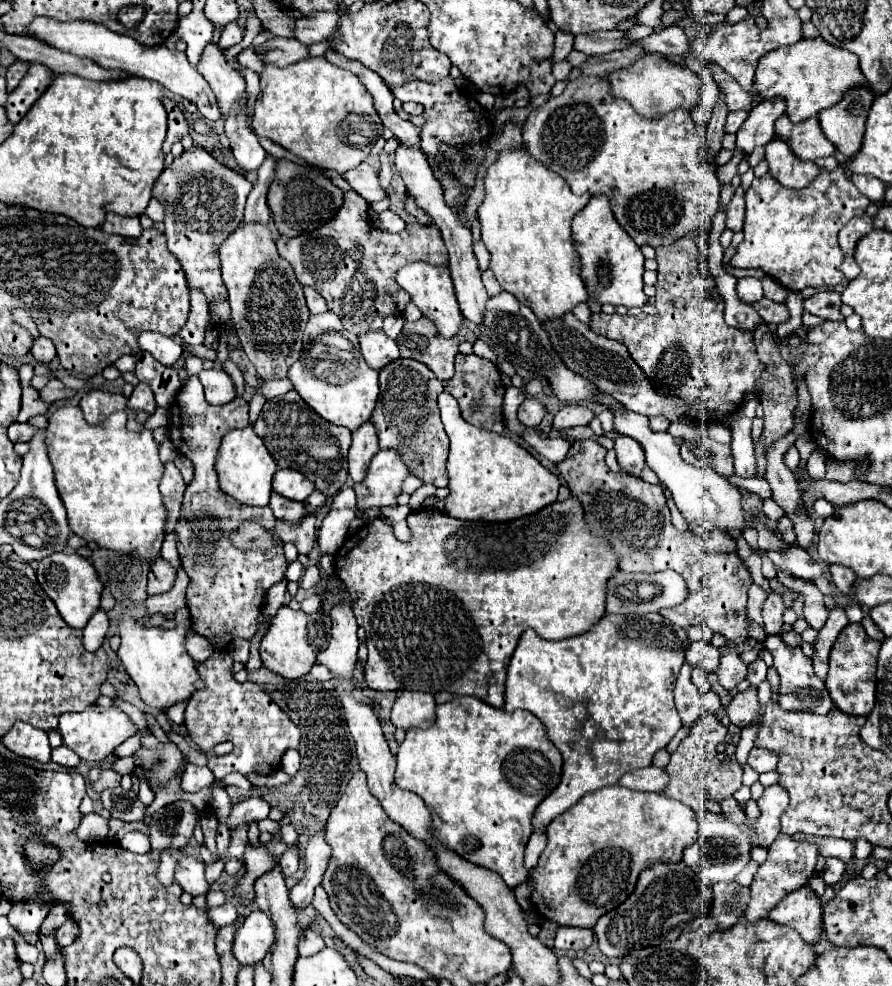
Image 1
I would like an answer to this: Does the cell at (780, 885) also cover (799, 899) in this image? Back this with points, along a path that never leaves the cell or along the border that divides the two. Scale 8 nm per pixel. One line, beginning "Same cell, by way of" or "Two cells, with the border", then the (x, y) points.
Two cells, with the border (768, 917), (772, 908), (775, 908), (788, 894), (807, 885)

